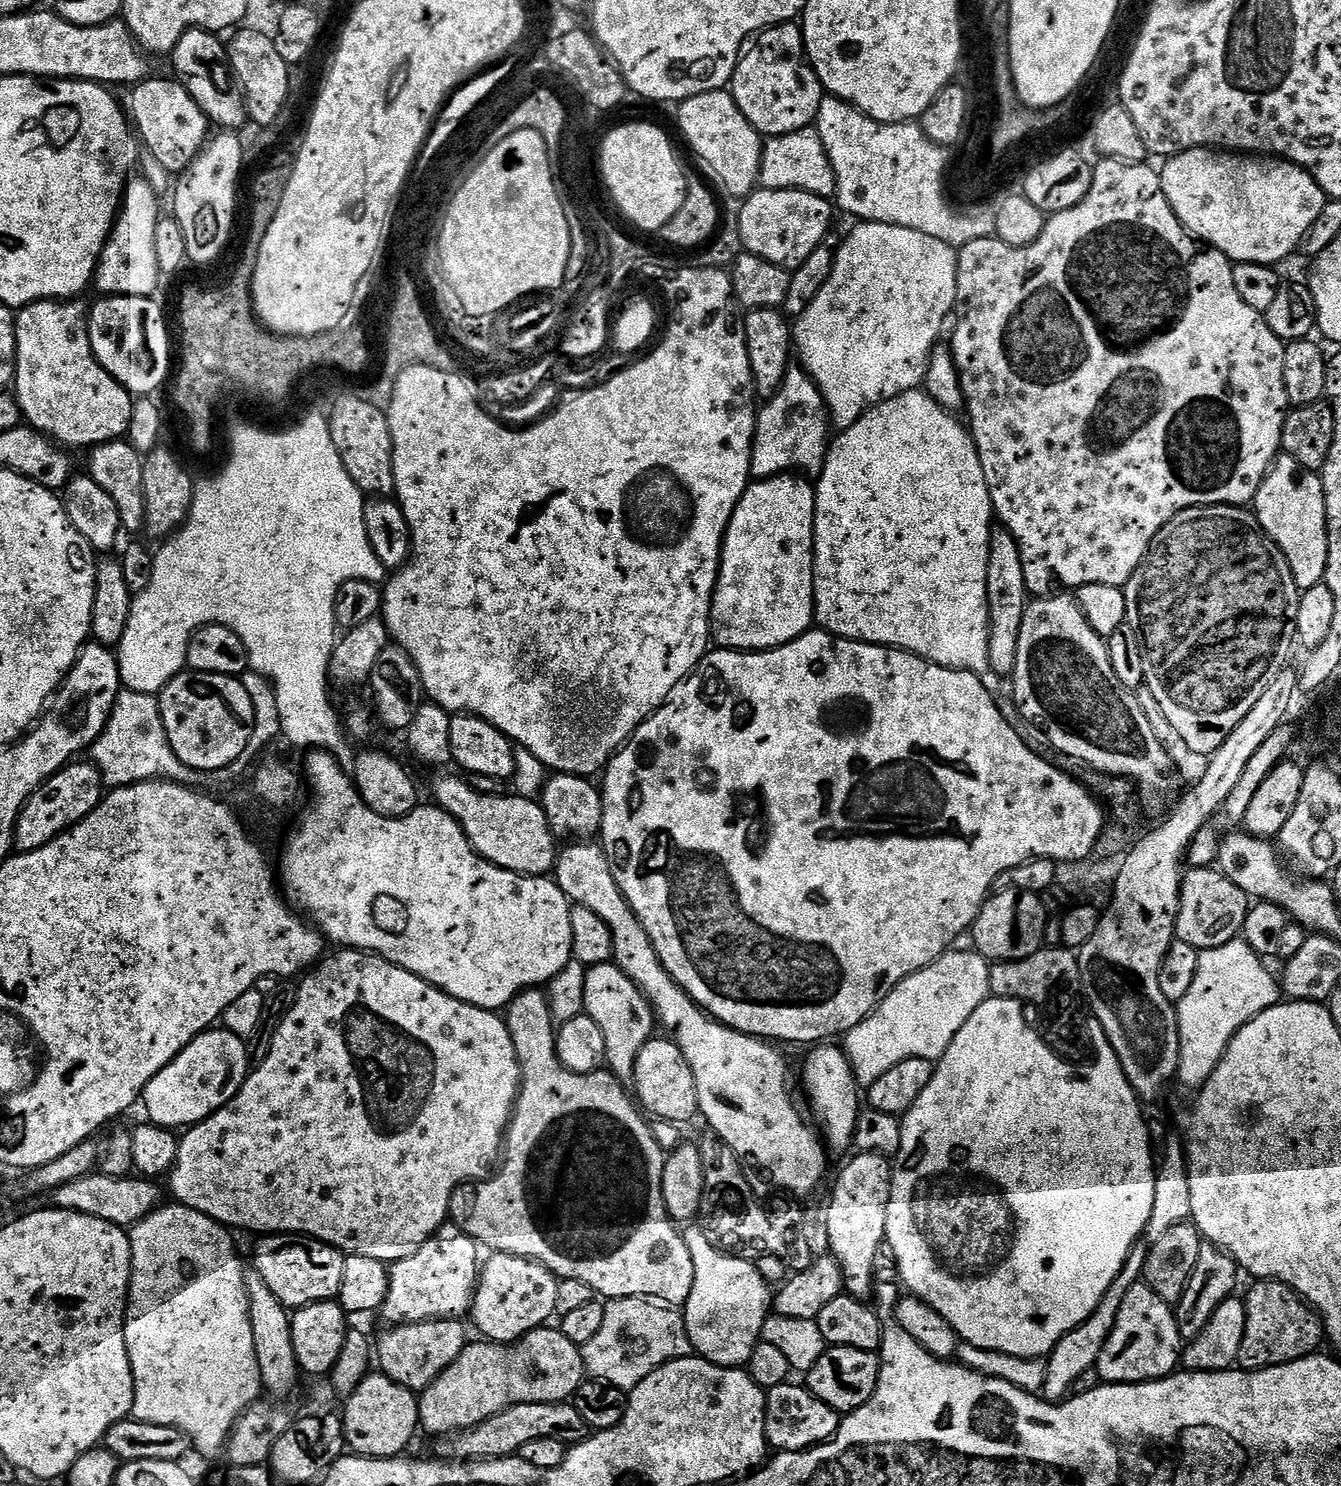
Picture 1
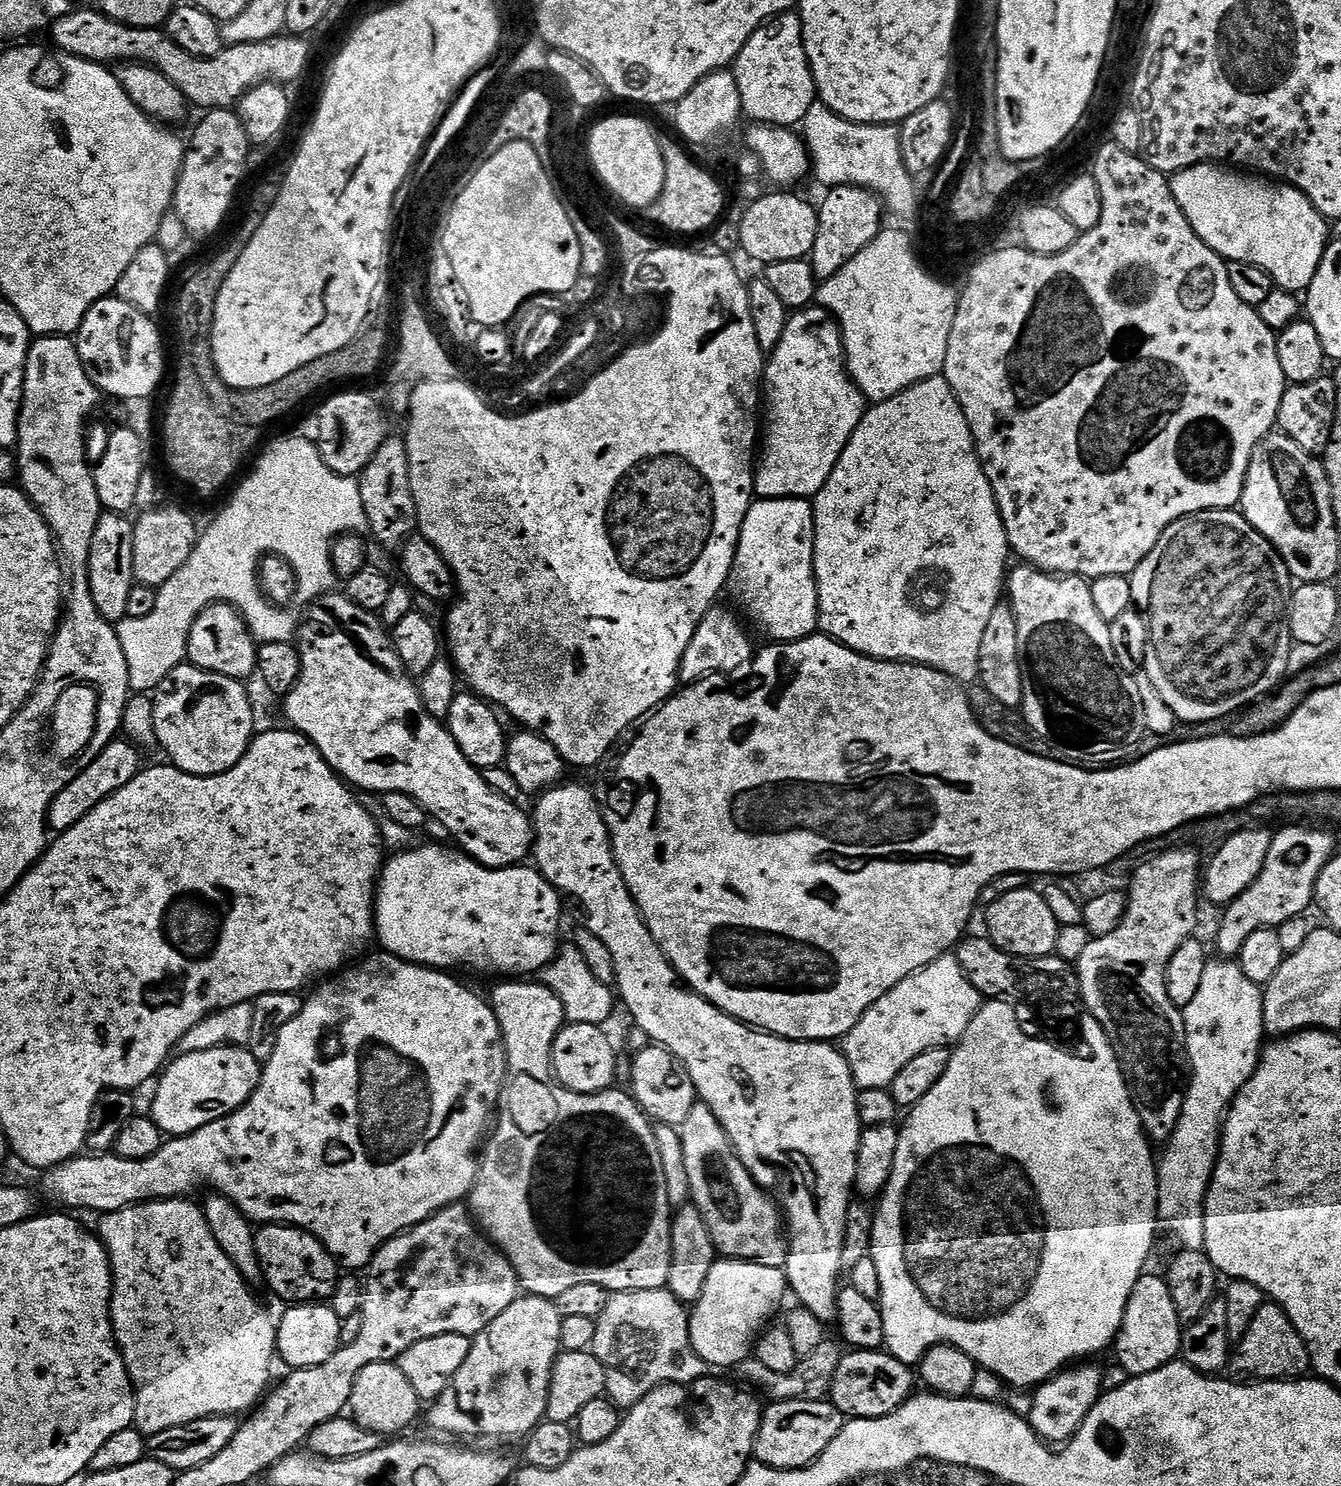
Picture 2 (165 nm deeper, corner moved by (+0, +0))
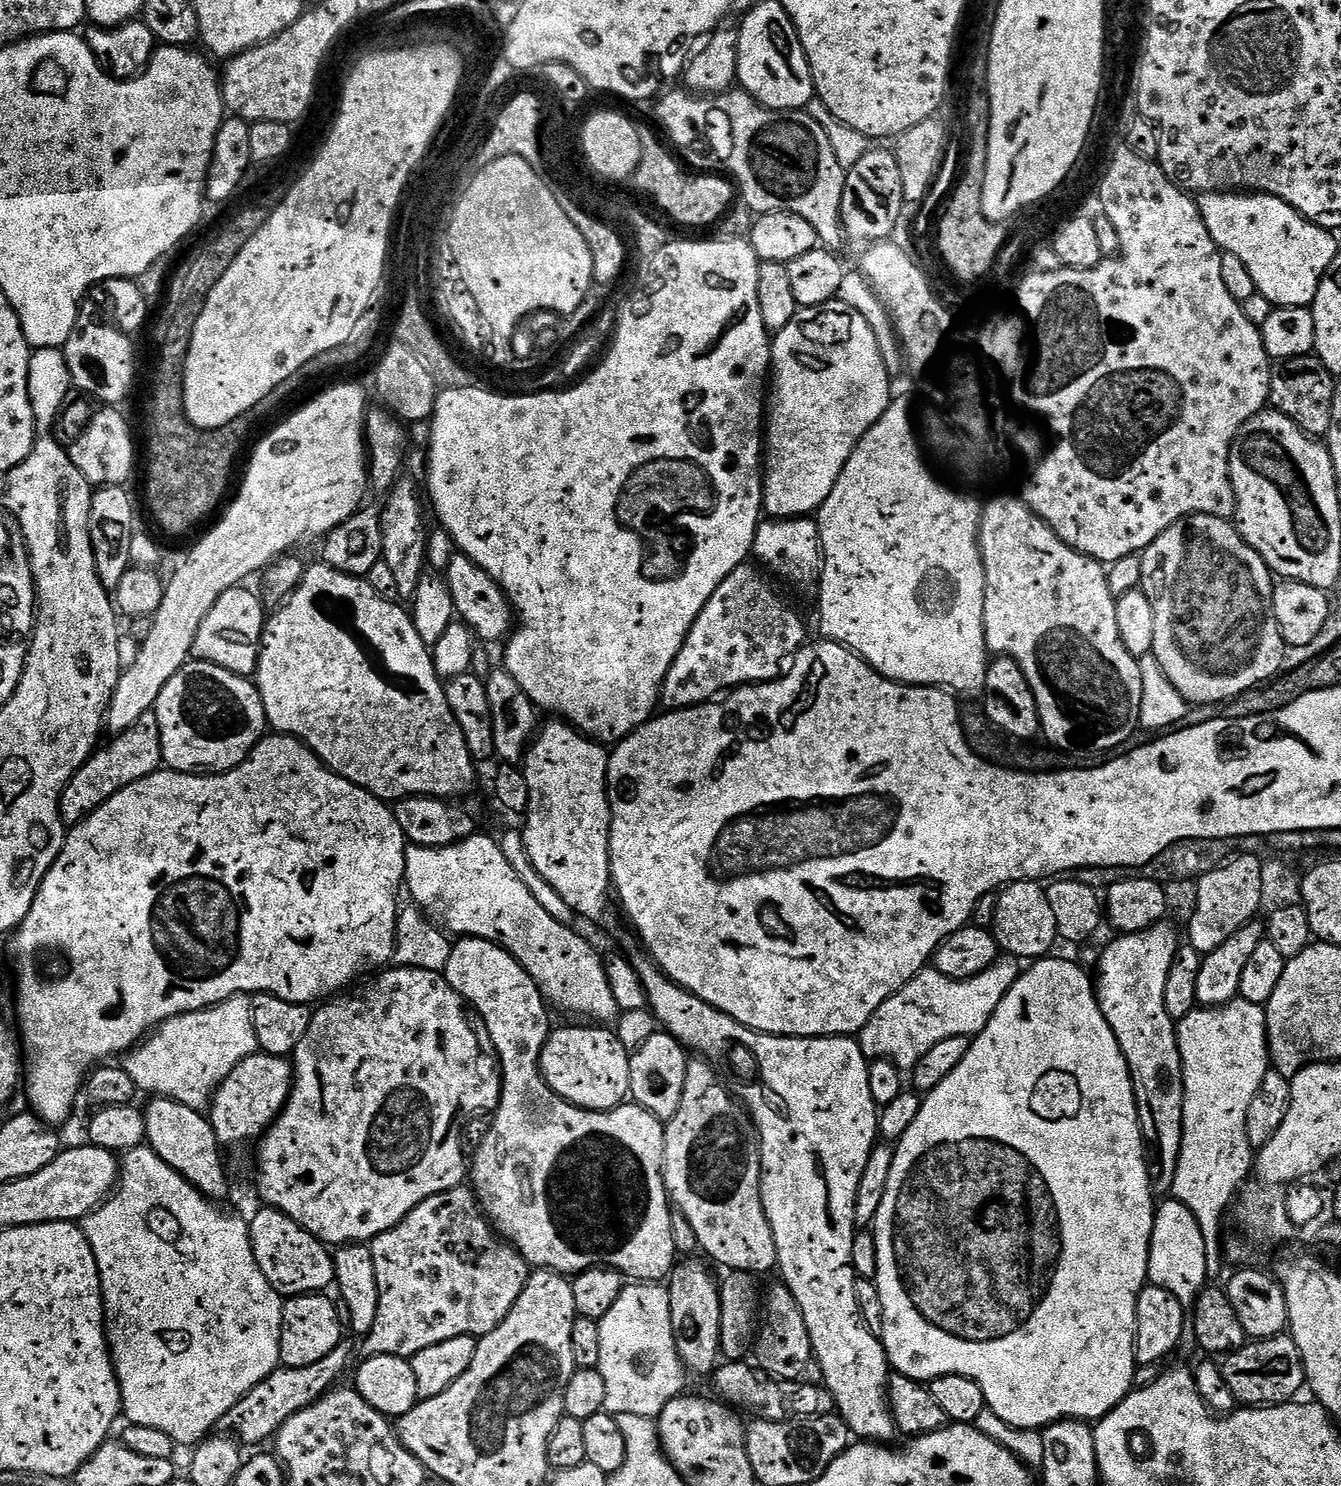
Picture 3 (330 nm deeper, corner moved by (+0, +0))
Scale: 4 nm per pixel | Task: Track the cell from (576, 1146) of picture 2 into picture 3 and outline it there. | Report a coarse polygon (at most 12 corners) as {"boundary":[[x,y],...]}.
{"boundary":[[460,938],[442,975],[502,1083],[470,1184],[536,1270],[678,1263],[664,1129],[540,1073],[540,987]]}

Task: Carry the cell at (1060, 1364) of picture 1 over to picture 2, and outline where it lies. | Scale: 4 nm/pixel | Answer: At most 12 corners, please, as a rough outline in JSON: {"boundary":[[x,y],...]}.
{"boundary":[[1088,1362],[1031,1393],[1026,1419],[1049,1445],[1067,1444],[1100,1400]]}

